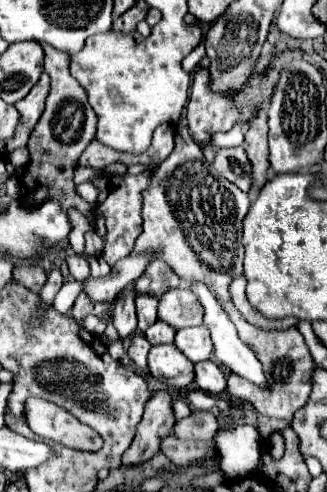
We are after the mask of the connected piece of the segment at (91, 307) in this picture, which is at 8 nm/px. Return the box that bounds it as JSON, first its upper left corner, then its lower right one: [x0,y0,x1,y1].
[71,294,111,322]

